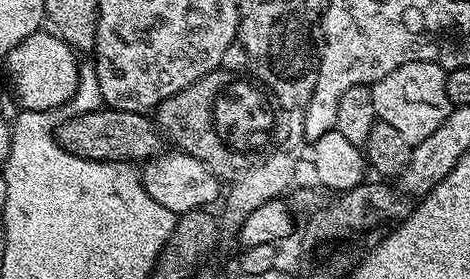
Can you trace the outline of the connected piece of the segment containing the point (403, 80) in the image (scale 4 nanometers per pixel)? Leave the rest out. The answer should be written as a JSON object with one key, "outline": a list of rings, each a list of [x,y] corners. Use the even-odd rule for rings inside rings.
{"outline":[[[410,61],[406,65],[398,65],[394,73],[386,73],[382,81],[371,84],[377,120],[390,125],[407,143],[415,145],[426,141],[426,137],[446,121],[454,106],[446,93],[447,80],[444,68],[437,63]]]}

